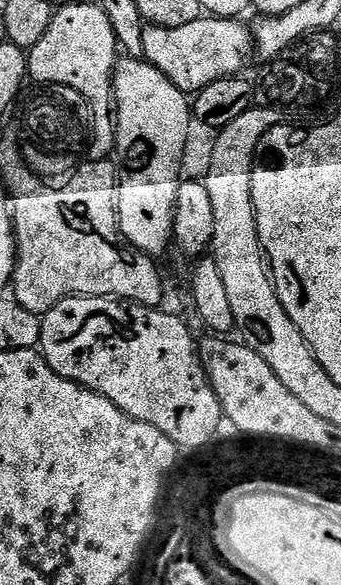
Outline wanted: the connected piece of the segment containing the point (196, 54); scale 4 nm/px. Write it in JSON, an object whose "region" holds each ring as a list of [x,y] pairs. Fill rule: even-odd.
{"region":[[[204,18],[176,28],[162,28],[156,24],[144,27],[145,50],[143,59],[161,70],[173,86],[181,91],[194,94],[209,82],[239,76],[247,64],[247,55],[253,52],[253,32],[235,18]]]}

